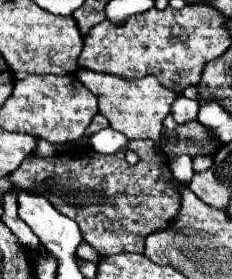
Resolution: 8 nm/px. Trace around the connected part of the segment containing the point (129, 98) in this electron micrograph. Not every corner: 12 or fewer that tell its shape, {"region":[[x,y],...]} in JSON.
{"region":[[90,69],[76,77],[100,113],[128,139],[160,151],[172,89],[154,75],[120,79]]}

